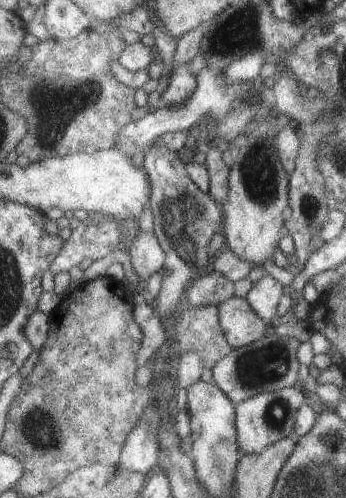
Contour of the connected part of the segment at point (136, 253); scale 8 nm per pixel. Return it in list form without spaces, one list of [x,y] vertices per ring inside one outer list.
[[[141,231],[129,249],[133,269],[141,279],[149,279],[153,273],[161,273],[167,263],[167,251],[161,247],[159,237],[153,233]]]

